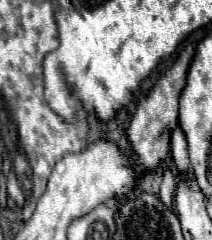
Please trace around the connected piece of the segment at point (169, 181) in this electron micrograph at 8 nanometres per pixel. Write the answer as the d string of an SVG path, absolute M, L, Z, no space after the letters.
M166 167L162 183L160 186L159 197L167 208L172 208L175 194L175 176L169 167Z

